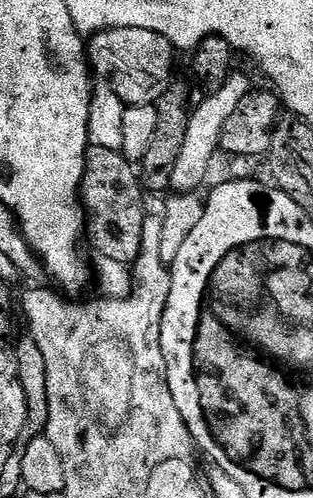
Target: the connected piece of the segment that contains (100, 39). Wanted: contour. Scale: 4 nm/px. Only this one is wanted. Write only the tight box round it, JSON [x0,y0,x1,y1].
[88,27,176,104]

